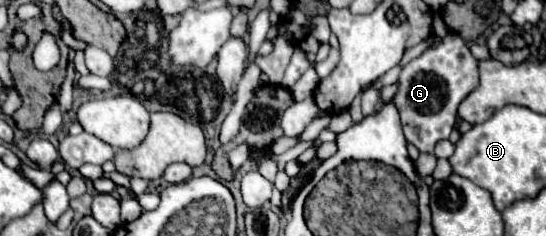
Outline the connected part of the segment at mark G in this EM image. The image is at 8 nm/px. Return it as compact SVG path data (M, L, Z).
M451 32L439 44L425 50L419 58L411 60L403 68L399 76L399 90L393 96L393 104L401 114L407 142L417 146L419 152L433 152L439 140L449 138L457 124L457 106L473 88L477 88L477 76L477 60L465 46L463 38Z

